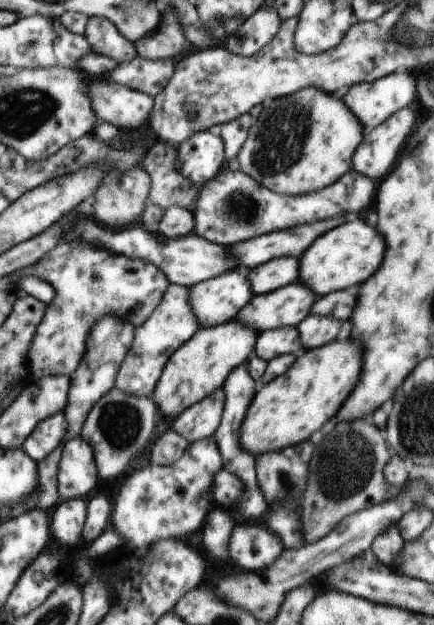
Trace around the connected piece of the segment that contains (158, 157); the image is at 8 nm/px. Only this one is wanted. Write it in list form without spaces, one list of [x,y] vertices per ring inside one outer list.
[[[159,140],[148,149],[140,166],[151,175],[149,199],[153,204],[164,210],[179,206],[193,211],[199,201],[200,188],[175,170],[174,161],[178,154],[176,145],[165,145],[165,141]]]

